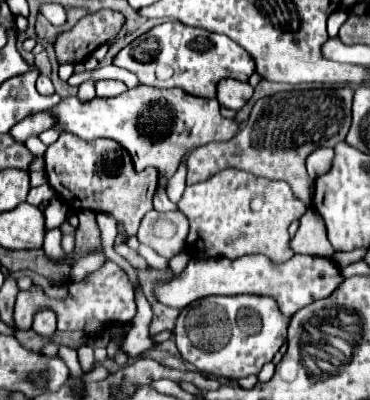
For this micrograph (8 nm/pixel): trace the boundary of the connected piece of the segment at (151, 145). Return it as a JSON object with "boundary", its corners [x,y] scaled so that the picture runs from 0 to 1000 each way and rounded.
{"boundary":[[[368,215],[324,240],[249,245],[238,255],[222,255],[211,240],[184,240],[124,280],[151,300],[151,320],[205,335],[222,350],[314,350],[330,370],[346,375],[373,430],[400,415],[438,425],[449,435],[438,460],[449,460],[449,450],[476,430],[497,380],[514,380],[519,370],[562,355],[605,355],[638,335],[643,310],[632,300],[600,295],[589,275],[589,250],[535,245],[481,220],[449,225]]]}

